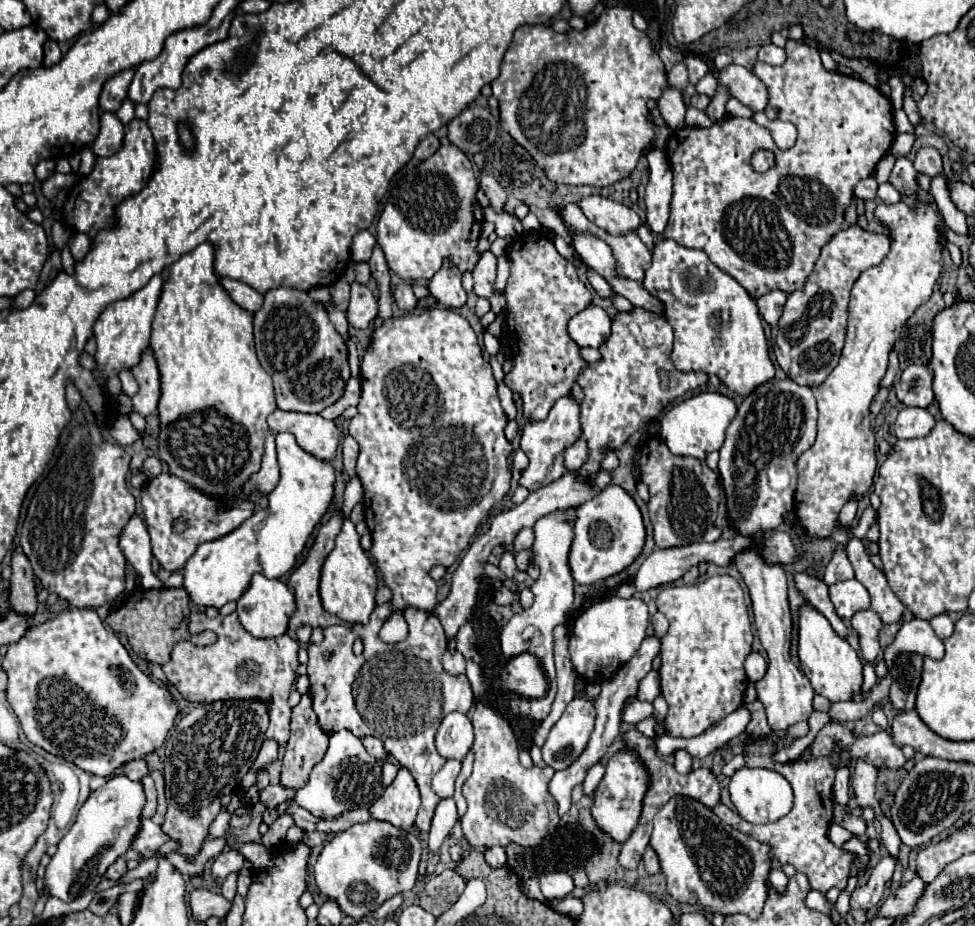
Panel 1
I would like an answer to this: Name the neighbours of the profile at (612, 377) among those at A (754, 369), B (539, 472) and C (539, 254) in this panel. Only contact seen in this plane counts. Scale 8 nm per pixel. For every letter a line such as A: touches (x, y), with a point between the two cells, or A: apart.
A: touches (671, 350)
B: touches (579, 419)
C: touches (581, 372)

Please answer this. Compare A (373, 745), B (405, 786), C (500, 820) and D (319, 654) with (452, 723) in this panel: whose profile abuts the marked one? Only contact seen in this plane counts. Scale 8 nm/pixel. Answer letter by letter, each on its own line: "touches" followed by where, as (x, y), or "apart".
A: apart
B: apart
C: touches (473, 731)
D: touches (437, 730)

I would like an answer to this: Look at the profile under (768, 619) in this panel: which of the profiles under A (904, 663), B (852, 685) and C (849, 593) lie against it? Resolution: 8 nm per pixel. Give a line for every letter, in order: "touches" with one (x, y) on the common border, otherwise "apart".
A: apart
B: touches (808, 679)
C: apart

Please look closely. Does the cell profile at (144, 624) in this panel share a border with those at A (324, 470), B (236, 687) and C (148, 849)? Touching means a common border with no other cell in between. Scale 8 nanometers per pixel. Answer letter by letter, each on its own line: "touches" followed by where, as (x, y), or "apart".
A: touches (186, 594)
B: touches (173, 648)
C: apart

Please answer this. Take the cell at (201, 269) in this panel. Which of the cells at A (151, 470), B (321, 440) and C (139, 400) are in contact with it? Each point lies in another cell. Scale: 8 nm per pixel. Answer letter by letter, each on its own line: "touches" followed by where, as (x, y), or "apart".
A: touches (159, 457)
B: touches (267, 420)
C: touches (160, 377)

